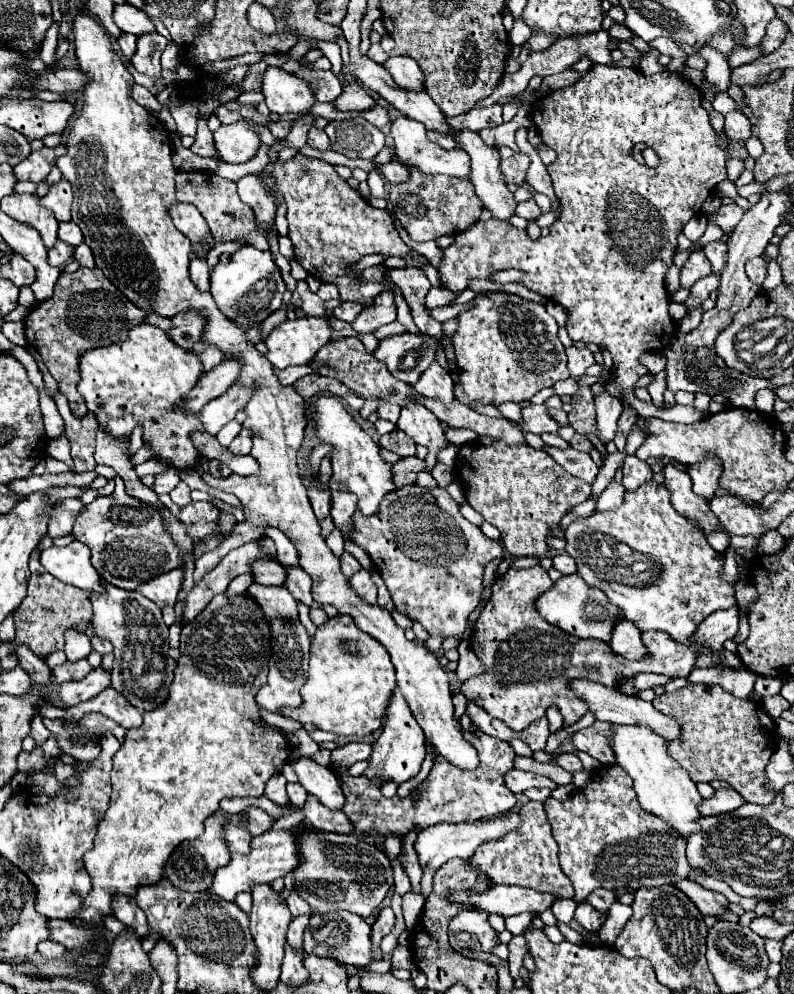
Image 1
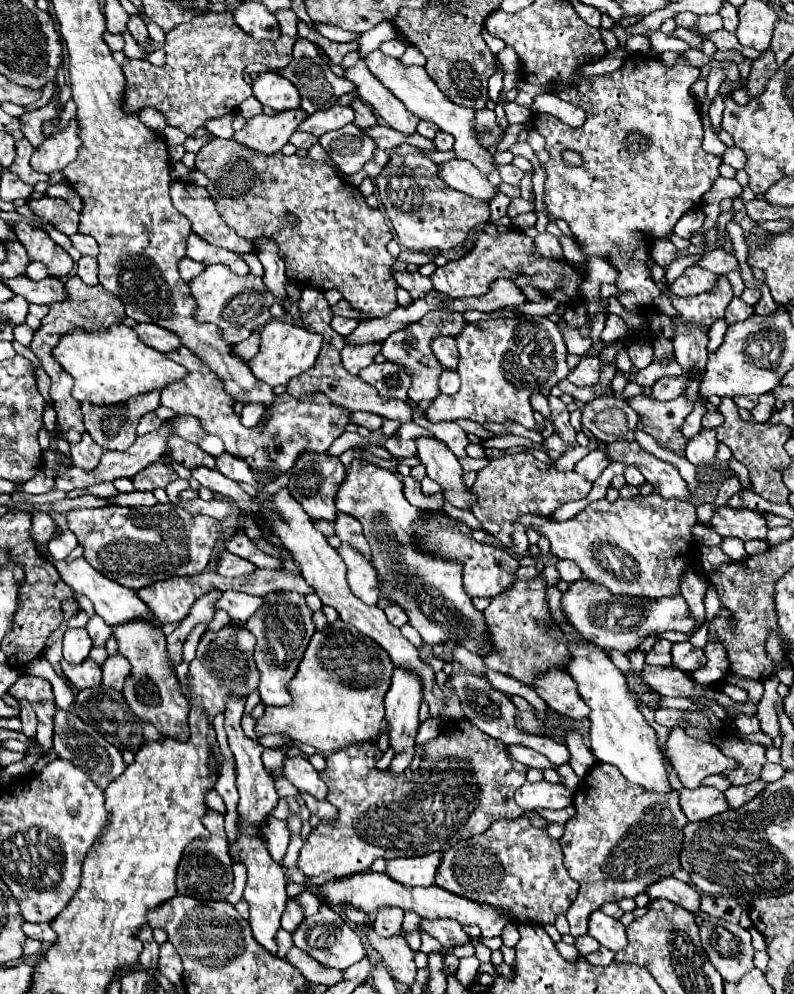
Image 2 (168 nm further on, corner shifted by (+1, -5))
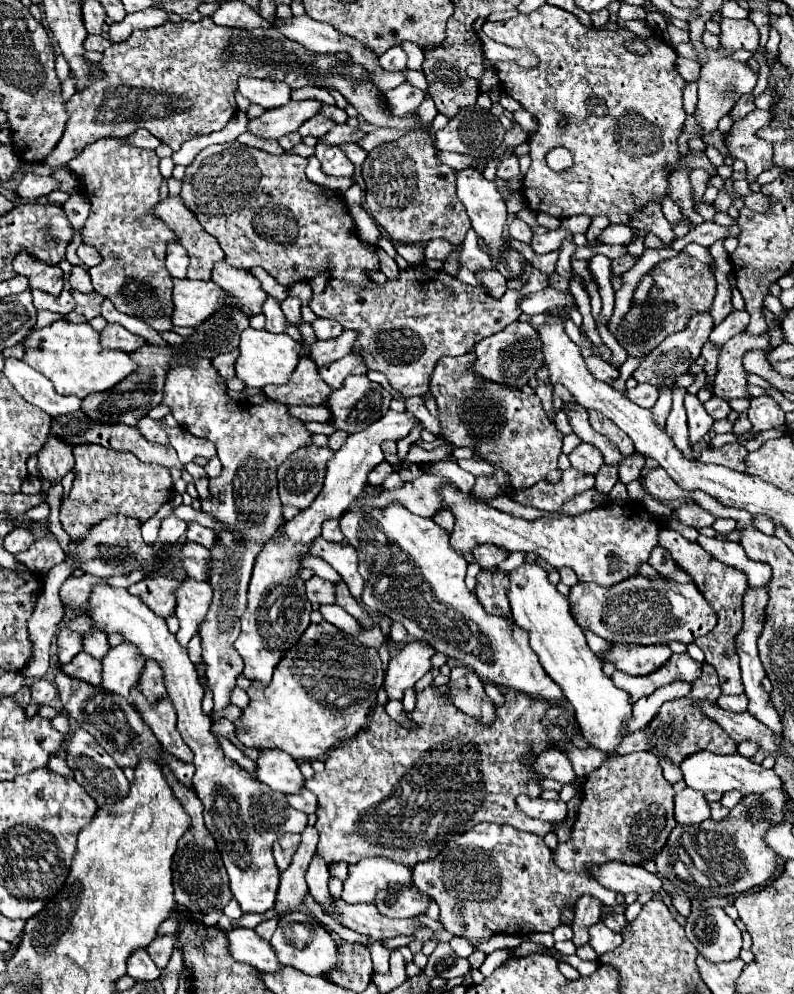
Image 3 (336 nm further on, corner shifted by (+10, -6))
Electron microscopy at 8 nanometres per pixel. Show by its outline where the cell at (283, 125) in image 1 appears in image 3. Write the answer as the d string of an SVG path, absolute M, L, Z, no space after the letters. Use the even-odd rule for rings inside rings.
M315 115L313 119L305 121L299 129L299 135L305 137L305 135L311 135L311 137L323 137L327 131L331 131L331 127L335 127L335 123L331 119L327 119L325 115Z

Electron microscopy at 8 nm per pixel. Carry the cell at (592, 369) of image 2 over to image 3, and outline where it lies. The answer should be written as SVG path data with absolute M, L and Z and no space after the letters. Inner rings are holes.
M587 357L585 361L587 361L589 371L591 371L597 379L601 379L601 381L605 381L605 383L609 383L609 385L611 385L611 383L617 379L617 375L619 375L619 371L617 371L615 367L611 367L609 363L605 363L605 361L599 359L599 357Z

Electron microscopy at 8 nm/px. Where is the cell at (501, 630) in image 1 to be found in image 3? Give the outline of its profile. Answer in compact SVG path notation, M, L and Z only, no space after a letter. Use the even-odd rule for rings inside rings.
M611 643L605 653L619 671L629 675L649 675L657 671L671 657L667 645L631 645L631 643Z

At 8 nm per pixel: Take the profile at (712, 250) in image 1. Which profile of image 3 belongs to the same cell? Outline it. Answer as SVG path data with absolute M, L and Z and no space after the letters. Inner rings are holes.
M709 313L705 315L693 315L693 319L689 319L689 327L687 331L679 331L679 333L673 333L671 337L667 337L651 355L647 355L639 367L635 369L633 377L639 381L639 383L649 383L653 385L657 391L665 385L665 387L671 387L675 385L675 375L683 375L683 373L689 373L693 363L697 361L697 357L701 355L701 347L705 345L707 337L709 337L709 331L713 329L713 319Z

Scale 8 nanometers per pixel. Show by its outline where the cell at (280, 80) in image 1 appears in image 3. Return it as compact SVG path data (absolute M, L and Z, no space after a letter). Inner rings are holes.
M245 77L239 83L239 91L243 97L247 97L251 103L257 103L265 109L275 109L285 103L289 103L289 85L287 83L277 83L269 79L251 79Z

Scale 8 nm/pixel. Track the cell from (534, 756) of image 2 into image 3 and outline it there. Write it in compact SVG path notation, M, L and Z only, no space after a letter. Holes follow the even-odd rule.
M545 751L545 755L537 757L537 763L533 763L537 771L541 771L547 779L557 779L559 783L573 783L575 771L569 761L569 757L561 751Z

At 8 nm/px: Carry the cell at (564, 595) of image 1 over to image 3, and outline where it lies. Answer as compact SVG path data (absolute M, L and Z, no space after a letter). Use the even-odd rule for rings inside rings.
M643 575L629 577L611 587L577 583L571 587L569 603L577 625L581 629L591 629L595 635L603 637L609 643L693 643L697 637L707 635L717 625L717 615L713 607L705 601L695 583L681 585L669 579L649 579Z

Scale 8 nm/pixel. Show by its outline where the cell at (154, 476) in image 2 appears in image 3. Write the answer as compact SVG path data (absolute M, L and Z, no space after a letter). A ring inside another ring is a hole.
M101 445L73 447L75 455L75 481L69 495L61 501L59 520L71 541L77 541L89 533L91 527L111 515L135 517L145 523L157 513L161 505L173 499L173 479L167 467L155 463L141 463L135 455L109 451Z

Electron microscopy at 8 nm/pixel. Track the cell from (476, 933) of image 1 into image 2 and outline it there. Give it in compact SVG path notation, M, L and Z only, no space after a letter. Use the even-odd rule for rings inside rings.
M452 918L446 920L422 920L420 930L426 930L430 936L434 936L444 948L458 948L470 942L470 936L464 932L462 924L454 922Z

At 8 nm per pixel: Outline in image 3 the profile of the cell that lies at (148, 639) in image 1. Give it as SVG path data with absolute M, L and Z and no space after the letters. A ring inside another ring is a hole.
M137 685L131 691L131 701L133 701L135 709L139 711L139 715L143 717L145 725L159 739L163 751L171 753L179 761L191 763L193 753L189 751L189 747L185 747L185 741L181 739L181 735L177 731L177 717L175 717L173 703L169 703L169 699L163 699L157 707L149 707L149 703L145 703L145 699L141 699L141 695L137 695Z

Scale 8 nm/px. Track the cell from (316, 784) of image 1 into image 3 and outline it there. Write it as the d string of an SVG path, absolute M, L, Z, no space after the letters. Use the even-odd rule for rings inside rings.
M263 749L255 765L257 765L257 781L269 785L273 791L293 793L299 791L305 783L297 767L297 761L279 749Z

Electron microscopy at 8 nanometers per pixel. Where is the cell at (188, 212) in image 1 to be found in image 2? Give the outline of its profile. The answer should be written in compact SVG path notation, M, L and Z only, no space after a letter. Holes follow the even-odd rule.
M190 232L186 236L184 244L186 244L186 256L190 260L196 260L196 262L200 262L204 266L226 264L236 274L248 274L248 266L234 252L224 250L224 248L216 248L212 244L208 244L204 238L200 238L198 234L194 234L194 232Z

